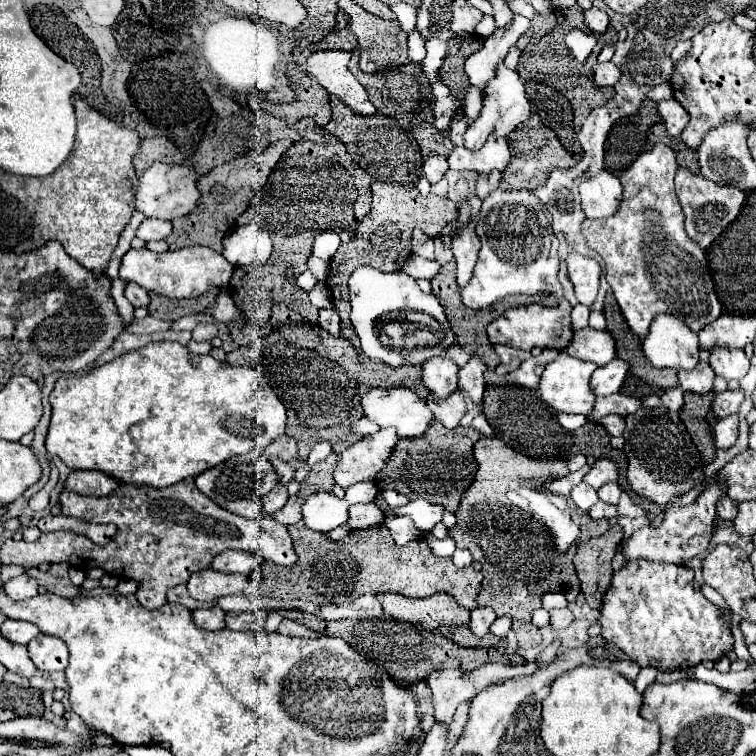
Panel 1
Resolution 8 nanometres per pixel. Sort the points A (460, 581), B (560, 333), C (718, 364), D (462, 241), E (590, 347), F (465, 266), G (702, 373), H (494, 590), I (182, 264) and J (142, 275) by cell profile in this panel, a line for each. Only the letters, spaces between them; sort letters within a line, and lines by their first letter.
A
B
C
D F
E
G
H
I J

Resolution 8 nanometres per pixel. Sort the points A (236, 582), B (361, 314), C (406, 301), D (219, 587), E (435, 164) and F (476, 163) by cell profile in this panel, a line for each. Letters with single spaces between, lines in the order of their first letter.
A D
B C
E
F

